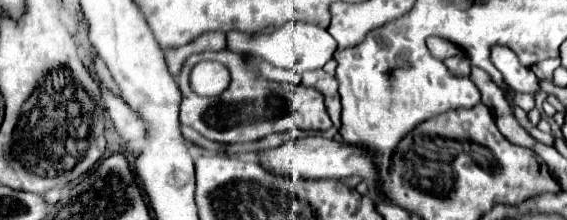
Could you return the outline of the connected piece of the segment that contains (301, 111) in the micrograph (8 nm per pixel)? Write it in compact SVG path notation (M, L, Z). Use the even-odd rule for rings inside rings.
M229 50L201 52L201 54L189 56L181 74L179 74L179 78L177 78L177 82L179 82L181 94L183 94L181 116L179 116L181 124L191 126L201 136L205 136L209 140L215 140L215 142L223 142L223 144L253 142L253 140L265 138L267 134L287 132L291 128L323 132L323 130L329 130L333 126L331 118L327 116L327 108L323 104L323 94L321 92L315 92L315 88L307 88L303 84L293 88L291 84L267 80L267 78L257 74L253 58L235 54L235 52L229 52ZM203 60L217 60L221 64L225 64L231 72L231 84L219 96L213 96L213 98L205 96L203 98L189 88L191 68L197 62L203 62Z

